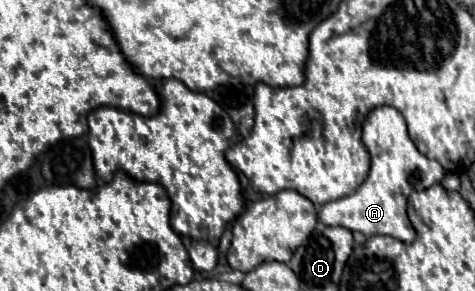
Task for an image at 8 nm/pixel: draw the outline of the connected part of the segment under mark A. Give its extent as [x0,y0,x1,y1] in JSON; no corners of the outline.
[317,106,445,242]

